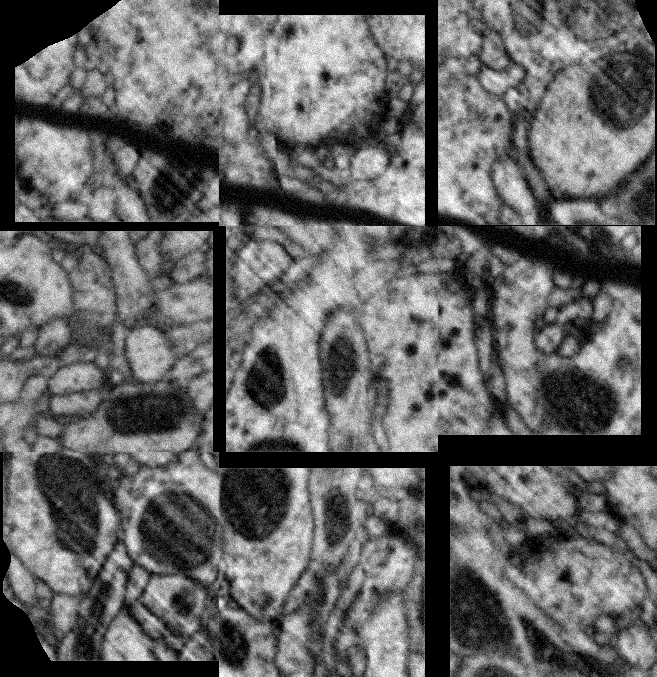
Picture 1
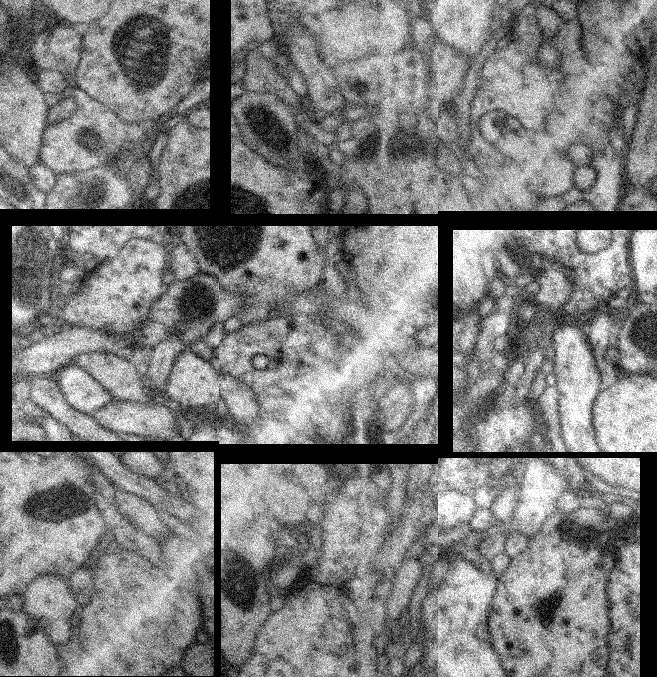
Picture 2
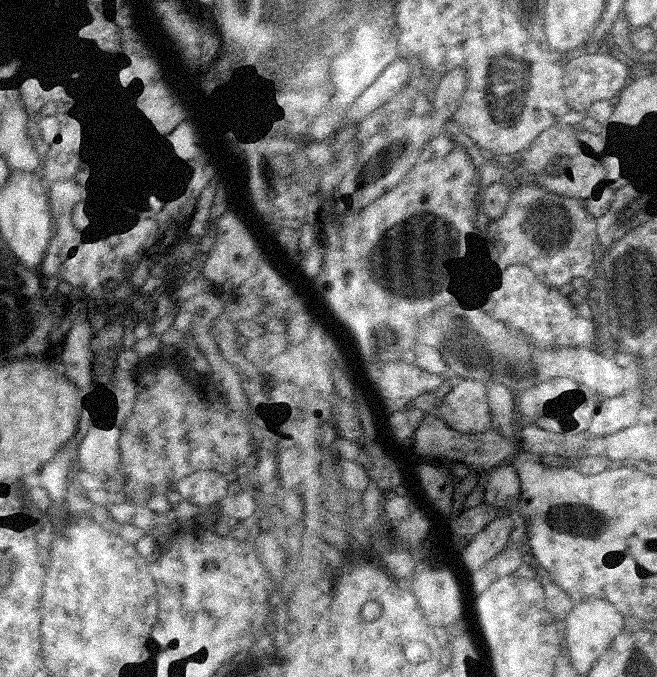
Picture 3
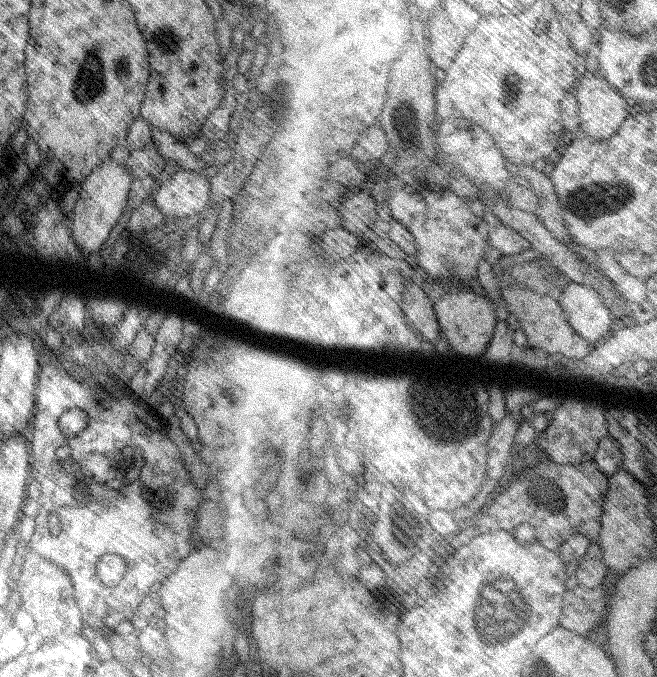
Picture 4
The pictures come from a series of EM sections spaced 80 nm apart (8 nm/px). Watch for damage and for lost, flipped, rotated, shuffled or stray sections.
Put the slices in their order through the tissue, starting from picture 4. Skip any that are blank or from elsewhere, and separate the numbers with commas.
4, 2, 3, 1

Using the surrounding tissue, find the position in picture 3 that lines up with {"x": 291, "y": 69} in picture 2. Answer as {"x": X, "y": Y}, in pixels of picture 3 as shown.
{"x": 367, "y": 95}

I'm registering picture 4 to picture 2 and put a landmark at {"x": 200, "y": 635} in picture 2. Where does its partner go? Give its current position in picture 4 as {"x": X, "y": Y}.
{"x": 444, "y": 74}

